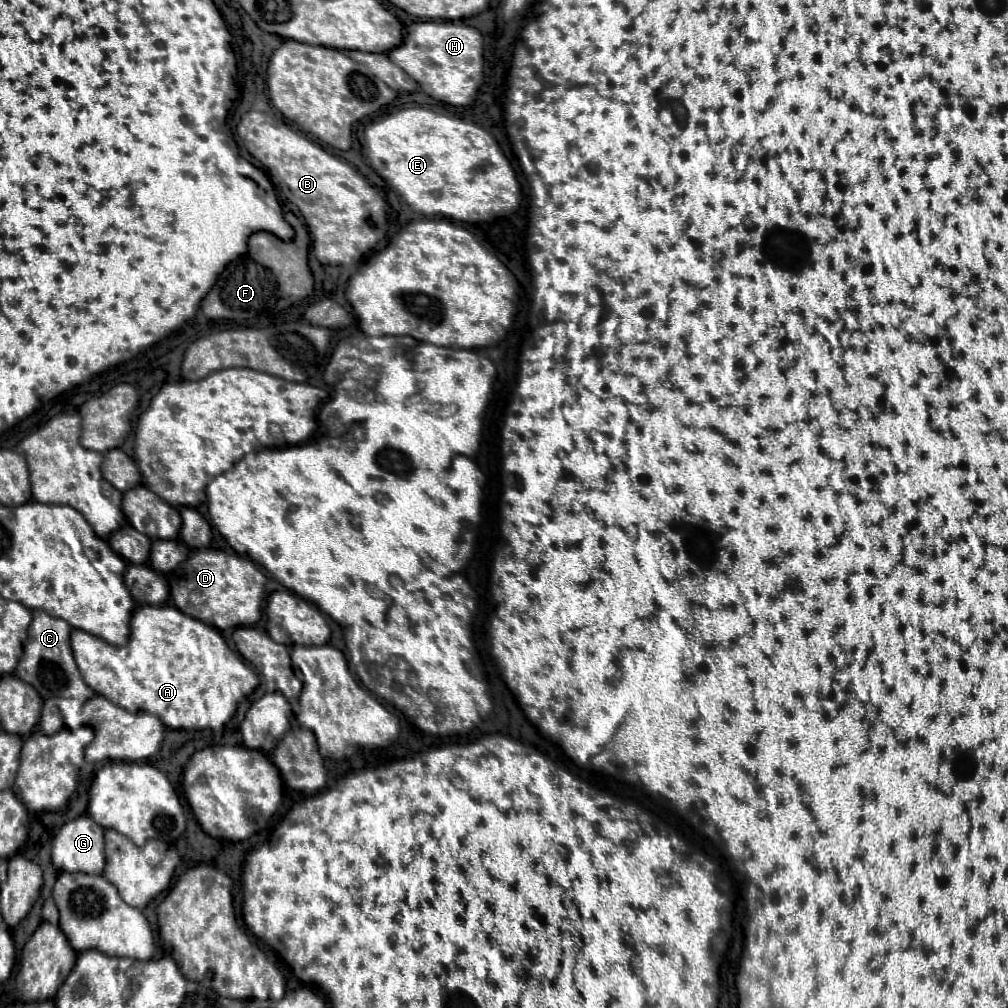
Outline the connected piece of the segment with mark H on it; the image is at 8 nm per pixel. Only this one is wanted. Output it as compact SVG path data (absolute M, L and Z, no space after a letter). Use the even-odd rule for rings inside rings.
M434 20L414 22L408 26L404 42L390 50L388 58L406 70L426 92L428 96L452 104L452 106L468 106L472 104L480 84L484 70L484 46L482 34L462 21Z

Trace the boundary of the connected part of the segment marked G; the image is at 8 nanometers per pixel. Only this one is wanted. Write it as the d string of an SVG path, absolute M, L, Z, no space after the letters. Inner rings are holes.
M86 814L64 824L54 836L52 862L62 872L102 874L106 866L104 828Z

